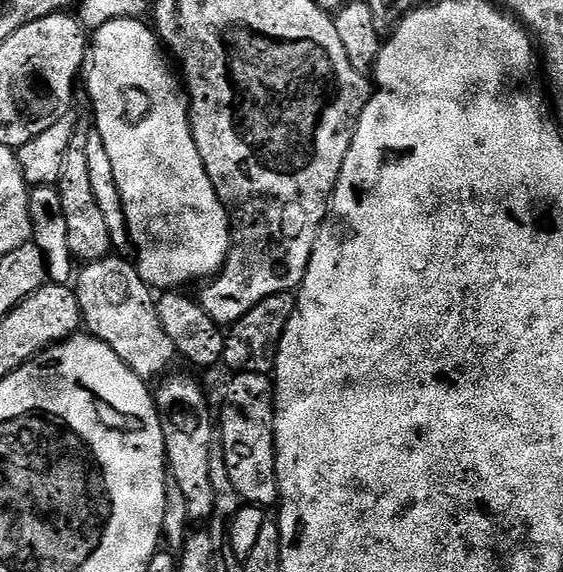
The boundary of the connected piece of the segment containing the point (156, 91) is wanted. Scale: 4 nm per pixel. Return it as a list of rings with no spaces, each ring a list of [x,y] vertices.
[[[123,17],[106,23],[91,34],[90,60],[86,65],[88,97],[96,112],[95,132],[100,134],[106,155],[110,155],[120,208],[124,211],[124,224],[128,227],[134,249],[136,245],[134,264],[144,282],[153,290],[172,291],[177,287],[188,287],[184,285],[191,281],[211,279],[224,268],[228,252],[232,249],[234,226],[228,208],[220,202],[214,183],[202,163],[202,155],[198,155],[188,98],[181,78],[174,72],[155,32],[149,26],[147,29],[144,23],[134,17]]]

